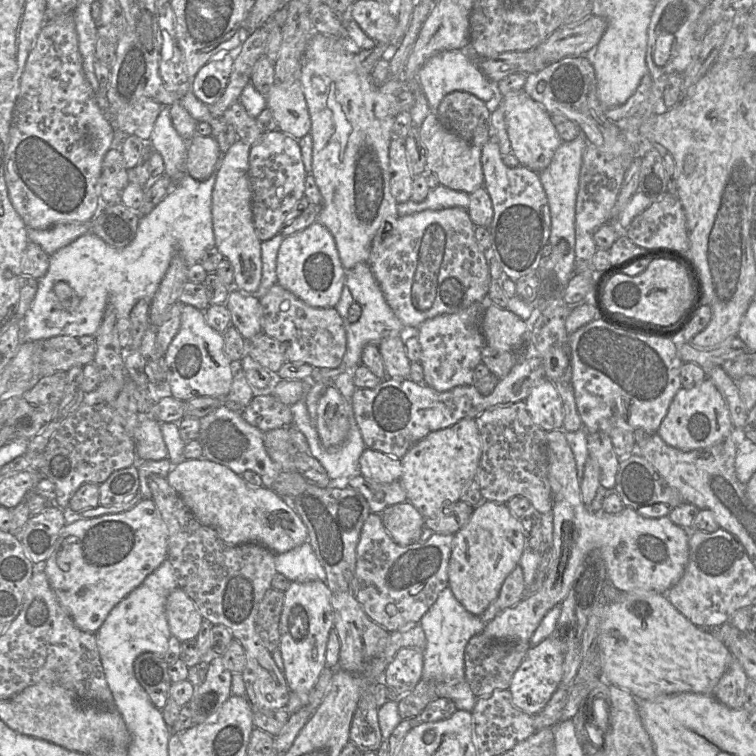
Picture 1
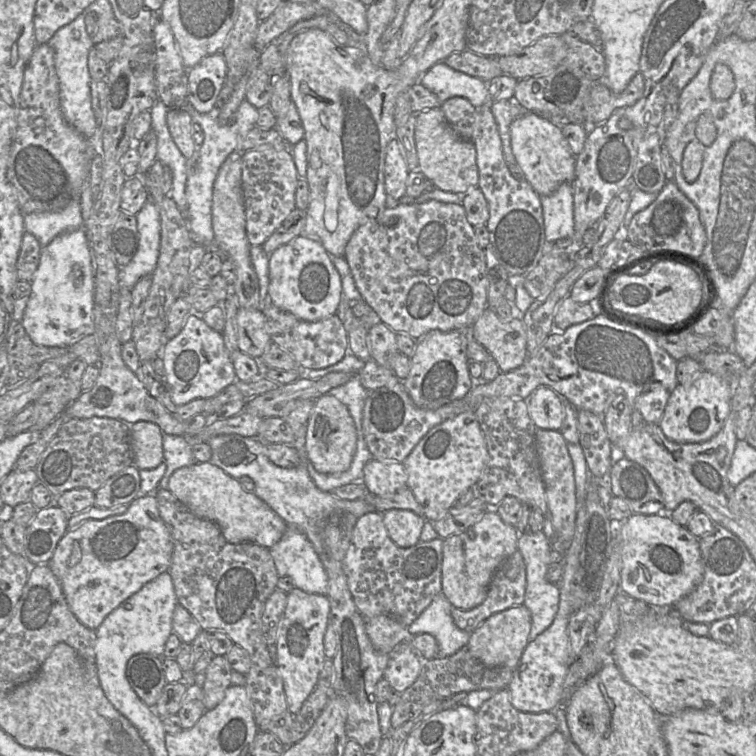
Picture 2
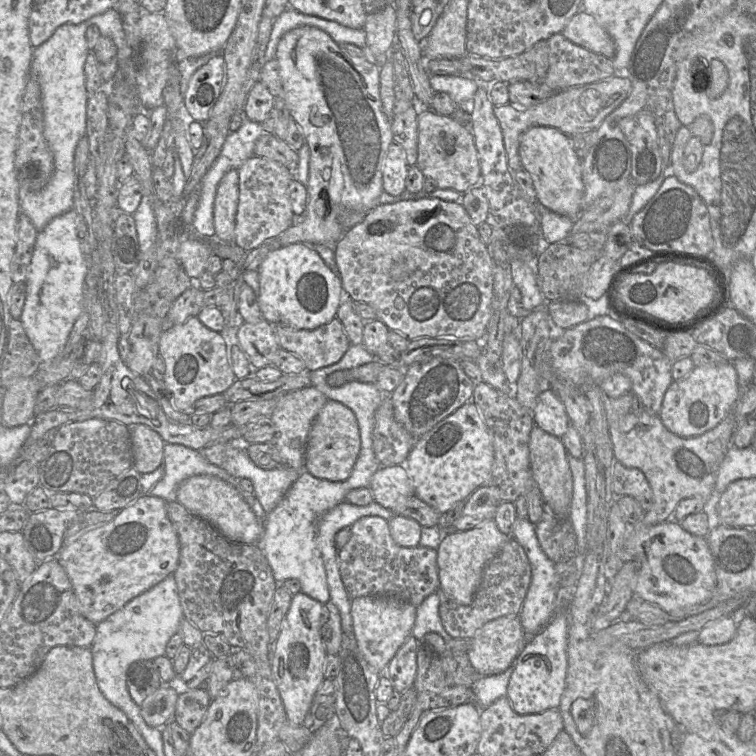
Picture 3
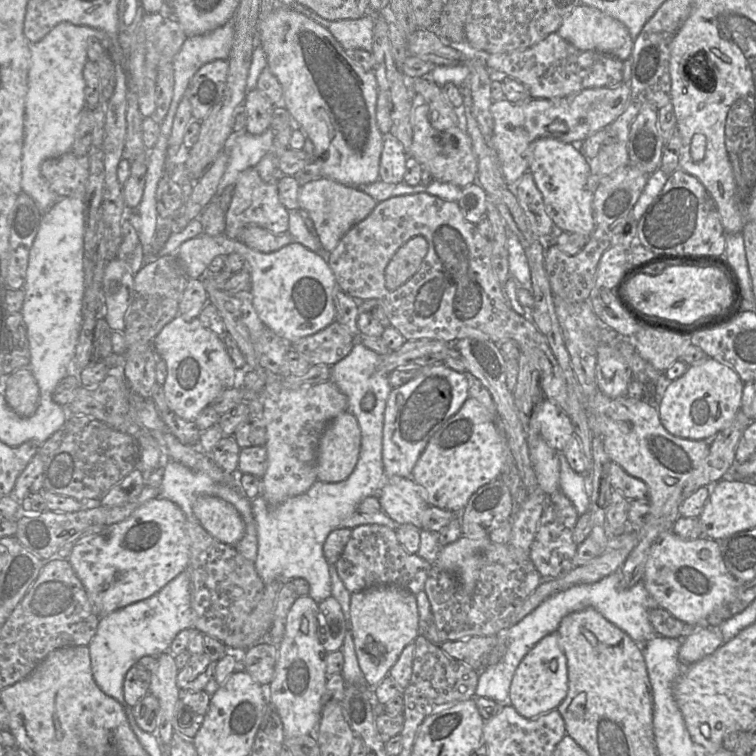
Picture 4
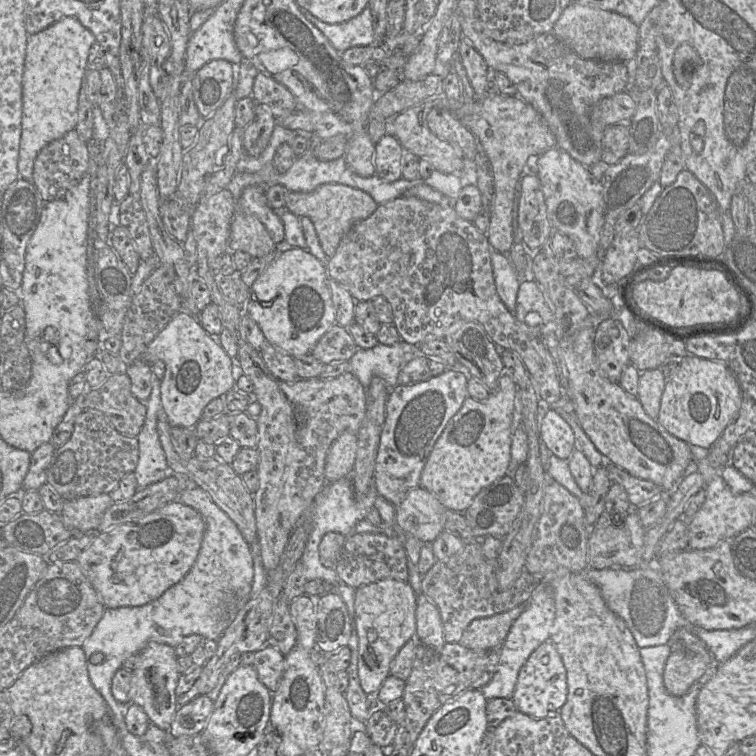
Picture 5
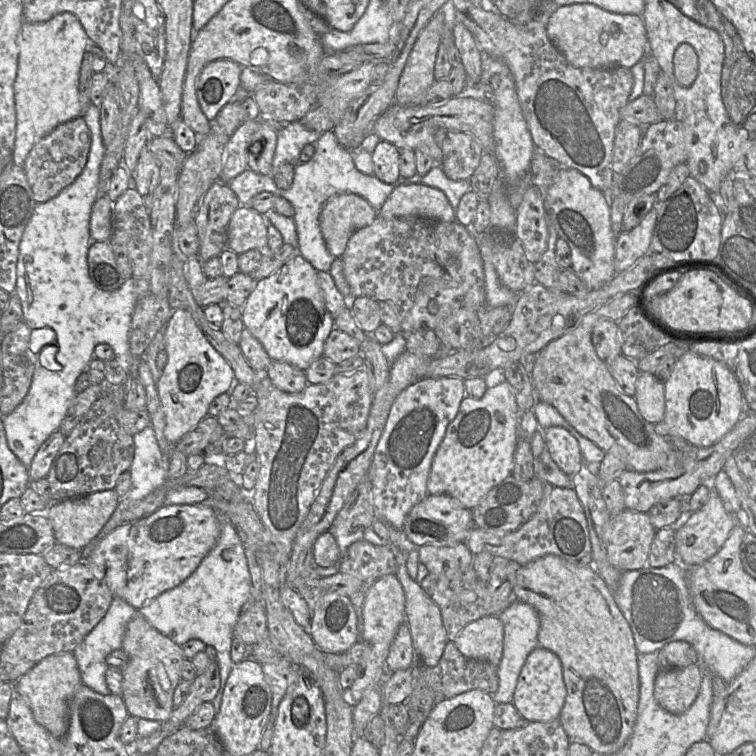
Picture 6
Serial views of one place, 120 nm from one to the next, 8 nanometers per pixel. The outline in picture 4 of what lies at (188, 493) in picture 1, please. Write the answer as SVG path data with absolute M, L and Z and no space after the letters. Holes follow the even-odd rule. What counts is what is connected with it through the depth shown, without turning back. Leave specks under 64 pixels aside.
M200 496L193 505L193 513L202 527L219 541L235 545L244 535L244 522L229 502L213 496Z

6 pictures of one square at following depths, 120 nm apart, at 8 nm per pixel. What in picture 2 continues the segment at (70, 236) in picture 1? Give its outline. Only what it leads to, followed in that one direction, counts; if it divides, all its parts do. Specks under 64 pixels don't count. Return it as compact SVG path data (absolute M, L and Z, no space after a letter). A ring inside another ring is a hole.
M72 200L57 212L33 212L23 214L25 232L32 234L44 247L65 232L83 226L79 200Z

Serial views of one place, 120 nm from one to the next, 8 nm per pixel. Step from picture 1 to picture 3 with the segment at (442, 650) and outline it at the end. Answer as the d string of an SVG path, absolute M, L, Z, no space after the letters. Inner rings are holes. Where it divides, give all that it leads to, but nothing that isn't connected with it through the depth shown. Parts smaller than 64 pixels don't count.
M436 591L427 596L417 607L416 618L411 630L411 635L419 641L429 632L439 634L445 643L448 643L453 639L446 632L441 622L439 614L439 596Z

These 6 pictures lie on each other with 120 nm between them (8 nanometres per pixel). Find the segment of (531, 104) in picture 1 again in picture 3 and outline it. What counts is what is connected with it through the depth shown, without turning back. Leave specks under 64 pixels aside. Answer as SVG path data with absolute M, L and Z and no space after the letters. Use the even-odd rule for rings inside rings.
M531 127L521 136L519 155L522 168L532 178L538 204L559 215L576 219L582 212L584 183L581 159L572 148L570 136L552 127Z

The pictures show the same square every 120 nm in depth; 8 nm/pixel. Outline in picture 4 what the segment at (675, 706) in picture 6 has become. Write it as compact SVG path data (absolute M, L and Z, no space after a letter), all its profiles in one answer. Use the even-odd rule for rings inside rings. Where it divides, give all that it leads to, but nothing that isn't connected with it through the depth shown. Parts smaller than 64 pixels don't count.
M709 626L682 640L678 660L686 668L715 652L723 643L718 626Z

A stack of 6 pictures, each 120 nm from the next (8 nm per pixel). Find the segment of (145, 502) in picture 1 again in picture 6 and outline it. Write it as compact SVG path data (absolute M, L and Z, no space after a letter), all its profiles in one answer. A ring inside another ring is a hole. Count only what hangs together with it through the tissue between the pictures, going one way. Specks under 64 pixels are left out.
M201 502L197 504L188 504L188 505L163 505L151 515L148 515L134 522L128 522L126 524L123 524L115 528L112 532L110 532L103 539L101 539L100 542L97 544L97 546L91 551L89 556L83 558L82 561L88 567L91 568L94 575L99 580L101 580L107 585L111 593L114 595L114 597L119 597L125 600L128 604L130 604L134 608L140 608L147 601L150 601L151 599L161 595L163 592L178 586L184 580L186 580L197 569L203 558L216 545L219 536L220 536L220 515L214 509L214 507L208 502Z

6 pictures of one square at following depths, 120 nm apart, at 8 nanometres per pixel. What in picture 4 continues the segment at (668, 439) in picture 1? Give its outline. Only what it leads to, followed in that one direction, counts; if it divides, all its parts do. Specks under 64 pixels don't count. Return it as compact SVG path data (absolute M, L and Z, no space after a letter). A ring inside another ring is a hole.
M713 358L688 365L679 378L668 381L657 410L663 427L672 435L690 439L712 439L735 417L741 407L744 382L730 366Z

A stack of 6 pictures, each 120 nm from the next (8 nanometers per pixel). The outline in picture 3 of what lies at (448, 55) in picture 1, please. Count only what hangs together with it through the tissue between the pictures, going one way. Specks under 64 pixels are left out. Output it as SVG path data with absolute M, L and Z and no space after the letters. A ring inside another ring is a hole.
M430 74L429 82L434 92L447 93L457 105L473 99L478 87L484 85L463 76L441 74Z

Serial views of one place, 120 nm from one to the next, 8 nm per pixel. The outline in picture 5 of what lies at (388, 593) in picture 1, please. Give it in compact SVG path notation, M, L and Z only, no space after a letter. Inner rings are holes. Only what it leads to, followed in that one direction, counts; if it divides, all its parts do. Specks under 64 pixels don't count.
M351 533L346 537L335 570L339 579L354 589L383 579L408 581L407 553L396 537L381 533Z

